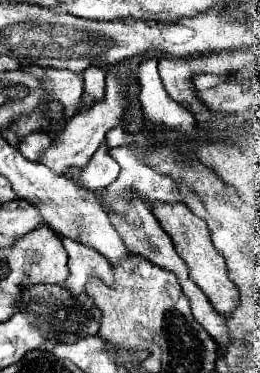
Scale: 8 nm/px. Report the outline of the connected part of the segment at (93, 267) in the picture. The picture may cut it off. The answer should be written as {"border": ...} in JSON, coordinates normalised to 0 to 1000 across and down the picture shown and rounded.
{"border":[[[246,638],[238,654],[262,676],[269,724],[254,761],[285,794],[308,794],[323,783],[323,767],[346,745],[385,745],[400,761],[431,761],[431,713],[400,692],[385,692],[362,670],[300,649],[277,649],[269,638]]]}

